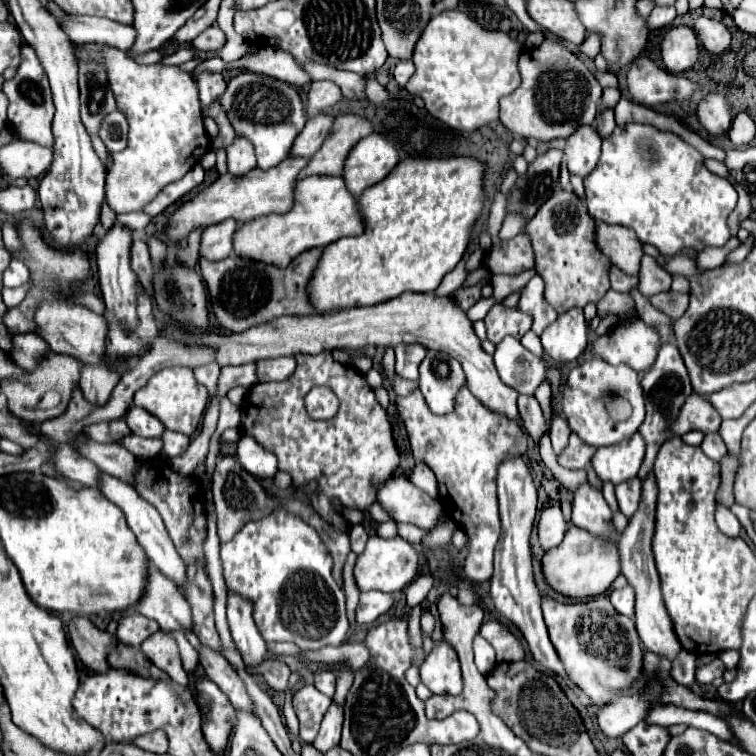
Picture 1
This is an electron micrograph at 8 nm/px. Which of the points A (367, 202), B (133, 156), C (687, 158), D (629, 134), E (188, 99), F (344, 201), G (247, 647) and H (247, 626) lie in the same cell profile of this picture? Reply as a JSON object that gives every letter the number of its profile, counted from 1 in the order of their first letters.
{"A":1,"B":2,"C":3,"D":3,"E":2,"F":4,"G":5,"H":5}

